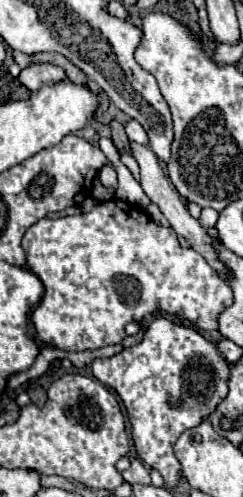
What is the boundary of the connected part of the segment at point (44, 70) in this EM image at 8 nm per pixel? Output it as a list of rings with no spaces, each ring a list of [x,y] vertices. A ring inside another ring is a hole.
[[[32,63],[20,71],[18,79],[30,91],[38,91],[46,83],[56,83],[56,81],[66,79],[66,73],[62,67],[52,65],[52,63]]]

